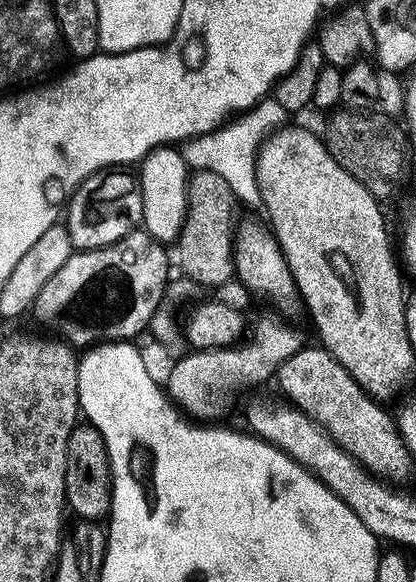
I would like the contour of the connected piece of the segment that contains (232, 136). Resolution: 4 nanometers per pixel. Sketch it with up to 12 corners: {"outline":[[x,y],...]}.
{"outline":[[256,109],[182,144],[192,172],[217,173],[263,207],[259,150],[289,119]]}

